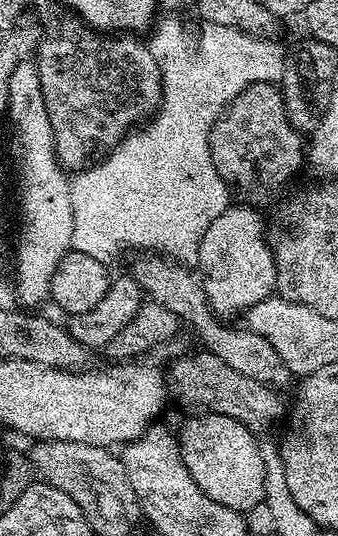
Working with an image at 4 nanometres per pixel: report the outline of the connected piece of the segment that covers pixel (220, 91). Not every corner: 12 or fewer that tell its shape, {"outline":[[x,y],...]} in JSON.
{"outline":[[165,18],[156,116],[69,184],[80,238],[196,260],[231,205],[213,122],[276,38]]}

